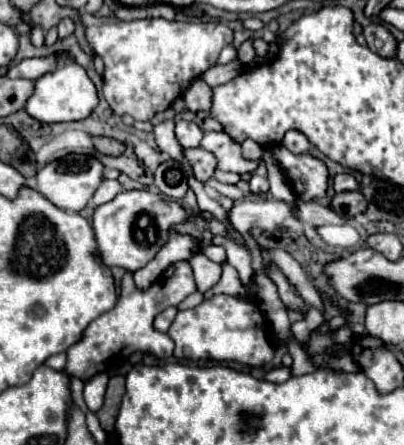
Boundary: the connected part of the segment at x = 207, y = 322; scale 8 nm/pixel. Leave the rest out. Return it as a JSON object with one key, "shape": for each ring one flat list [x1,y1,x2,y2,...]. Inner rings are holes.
{"shape":[[214,295,202,305,176,315,168,329,168,337,174,341,174,357,178,361,236,361,248,367,262,367,274,357,264,333,264,315,254,301,240,301,230,295]]}

